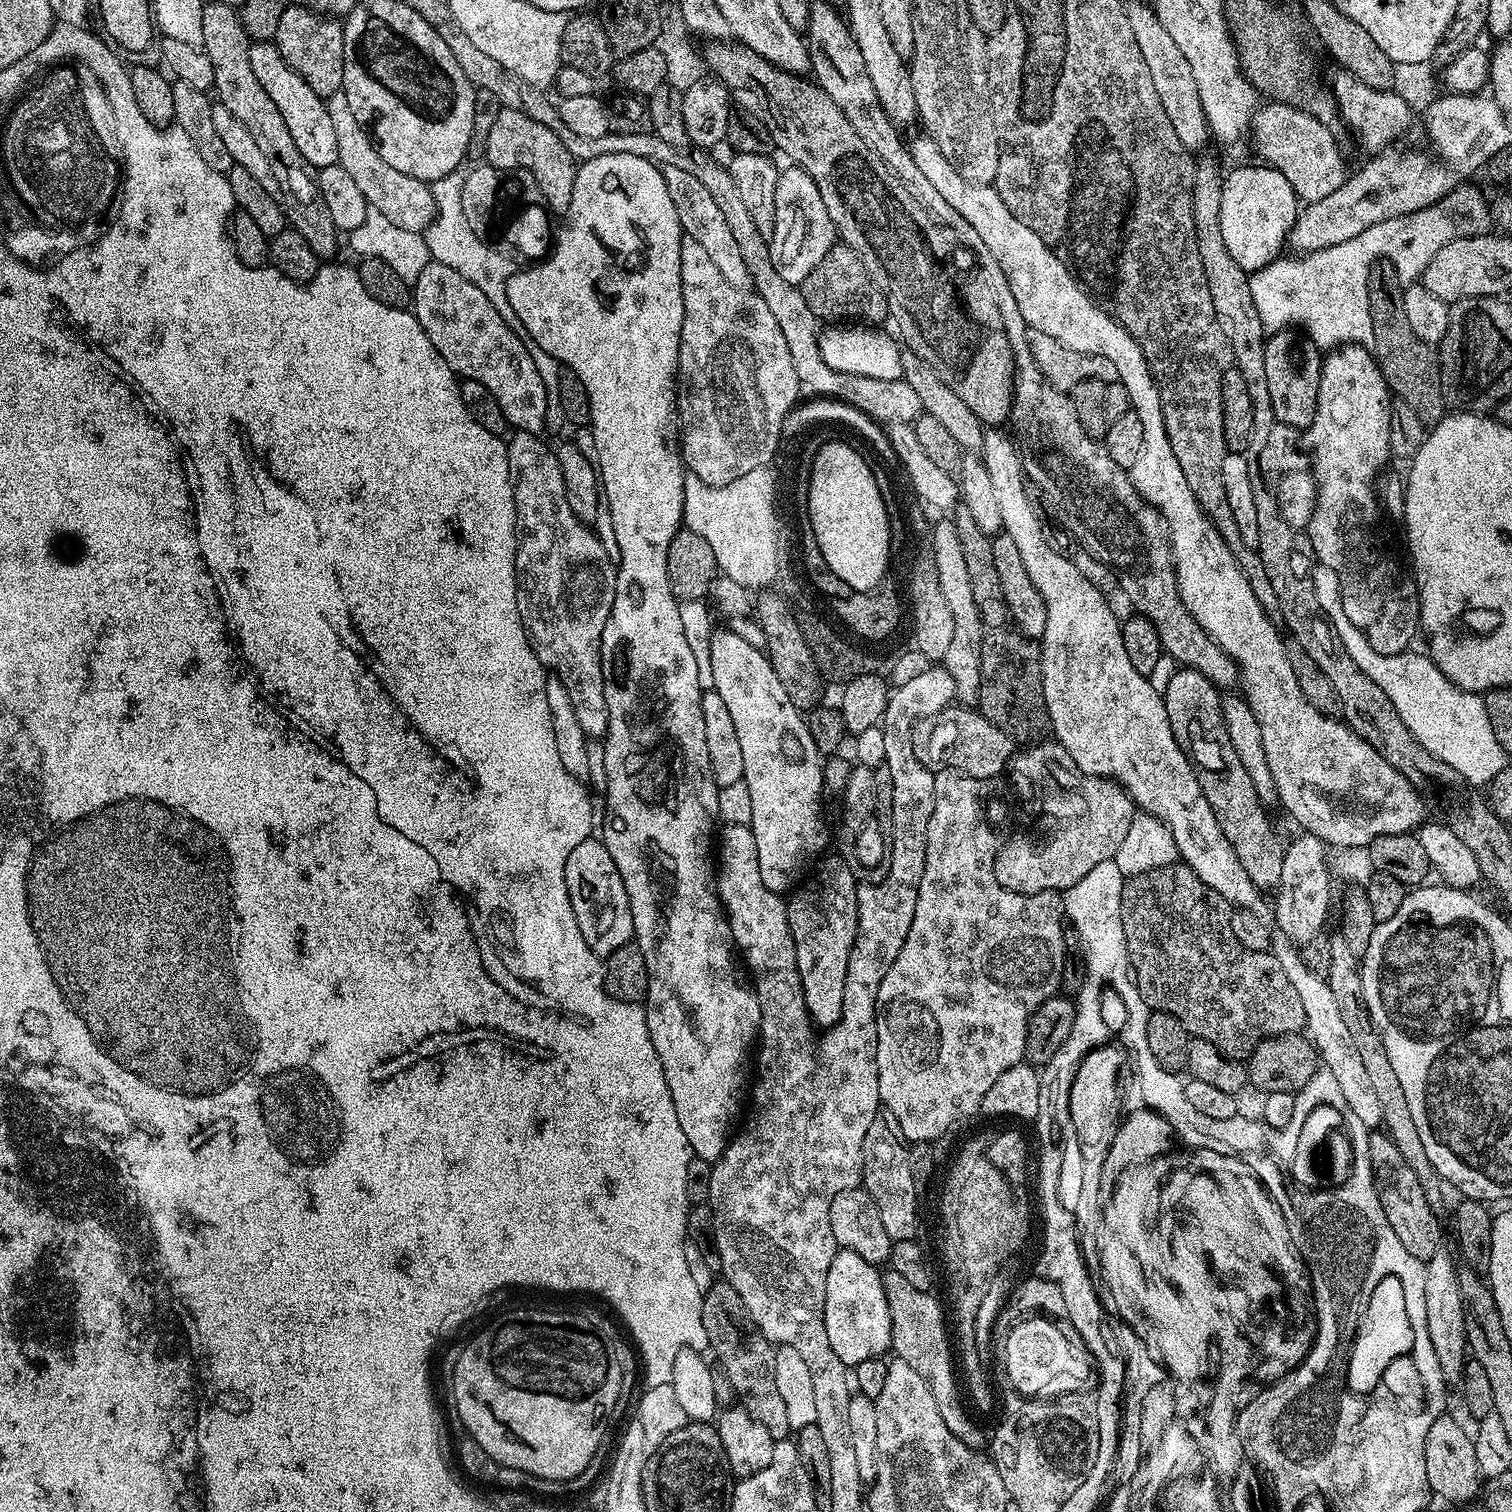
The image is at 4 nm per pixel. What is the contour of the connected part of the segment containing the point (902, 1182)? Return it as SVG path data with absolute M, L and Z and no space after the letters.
M887 1110L877 1112L874 1122L866 1130L864 1139L864 1179L862 1187L876 1204L878 1218L892 1241L917 1239L922 1220L916 1215L916 1199L912 1175L909 1175L908 1156L901 1145L902 1126Z

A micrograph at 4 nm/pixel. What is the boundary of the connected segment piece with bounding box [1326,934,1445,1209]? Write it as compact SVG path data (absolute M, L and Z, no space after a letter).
M1339 934L1330 940L1330 968L1326 979L1338 1006L1348 1033L1352 1035L1354 1046L1362 1057L1370 1087L1382 1106L1382 1128L1388 1137L1398 1146L1398 1154L1402 1154L1404 1167L1418 1183L1418 1190L1424 1195L1424 1200L1430 1202L1435 1209L1441 1207L1445 1189L1442 1187L1440 1175L1434 1170L1430 1157L1426 1154L1426 1146L1422 1146L1422 1138L1418 1135L1418 1126L1414 1126L1414 1118L1410 1114L1410 1106L1406 1106L1406 1094L1402 1094L1402 1082L1398 1082L1398 1074L1394 1074L1394 1065L1390 1063L1390 1054L1386 1054L1386 1046L1374 1026L1366 1006L1366 994L1362 994L1362 974L1360 973L1361 957L1350 954L1346 946L1346 938Z

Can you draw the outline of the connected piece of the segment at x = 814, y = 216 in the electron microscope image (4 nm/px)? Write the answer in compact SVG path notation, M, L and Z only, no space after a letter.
M785 167L778 178L778 190L774 190L774 234L768 241L774 270L786 282L799 286L837 242L836 227L830 222L830 214L826 214L826 202L822 202L814 178L801 168Z

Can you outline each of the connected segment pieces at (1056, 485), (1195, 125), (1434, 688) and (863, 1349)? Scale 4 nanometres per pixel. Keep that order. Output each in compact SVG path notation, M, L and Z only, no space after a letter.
M1005 291L1002 296L1000 313L1004 319L1004 329L1012 347L1014 361L1014 411L1011 423L1016 423L1015 435L1018 437L1020 461L1024 467L1024 475L1045 497L1049 496L1060 508L1096 543L1096 556L1105 560L1116 571L1116 580L1124 591L1124 596L1133 604L1135 611L1147 620L1154 622L1165 653L1175 658L1177 665L1198 670L1215 688L1232 690L1241 683L1240 666L1198 622L1194 622L1194 614L1186 610L1182 598L1178 594L1176 581L1176 560L1172 556L1172 542L1168 534L1168 521L1152 504L1146 503L1142 494L1134 486L1129 469L1118 466L1114 458L1110 458L1103 443L1095 440L1086 430L1082 430L1082 422L1078 422L1078 410L1074 410L1071 395L1059 392L1054 385L1036 368L1034 358L1026 346L1026 325L1018 306L1014 302L1014 294Z
M1128 4L1124 9L1126 18L1130 18L1130 30L1134 30L1134 38L1138 41L1138 50L1142 50L1142 58L1150 69L1150 78L1154 81L1154 90L1162 101L1162 110L1166 110L1166 118L1170 118L1170 126L1186 146L1188 151L1196 154L1207 140L1210 140L1208 119L1202 110L1202 102L1198 98L1198 85L1194 82L1194 74L1190 70L1190 62L1182 50L1170 38L1166 26L1158 18L1155 9L1143 8L1140 4Z
M1320 566L1313 571L1312 577L1320 611L1328 617L1340 644L1346 646L1346 654L1350 654L1360 669L1382 688L1386 698L1390 698L1394 710L1398 710L1398 718L1406 722L1406 730L1410 730L1410 734L1414 734L1414 738L1418 738L1418 742L1422 742L1422 746L1426 746L1434 758L1450 766L1450 770L1459 774L1469 786L1491 785L1494 777L1510 763L1510 758L1502 746L1498 746L1498 738L1494 738L1490 718L1486 718L1483 695L1454 686L1454 682L1450 682L1450 678L1438 670L1432 657L1423 651L1409 650L1389 656L1378 654L1362 630L1358 630L1358 626L1346 618L1346 610L1342 610L1338 574Z
M840 1248L834 1262L830 1262L830 1270L826 1274L826 1306L824 1307L824 1325L826 1338L830 1338L830 1346L838 1358L849 1366L858 1362L875 1360L885 1355L892 1346L892 1323L890 1322L890 1306L886 1298L882 1272L877 1265L866 1262L866 1258L858 1258L850 1250Z

